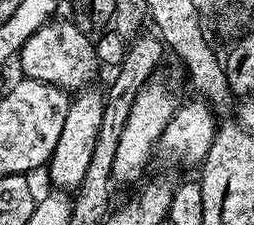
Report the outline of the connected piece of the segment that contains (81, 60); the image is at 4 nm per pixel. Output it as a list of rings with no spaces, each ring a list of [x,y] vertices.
[[[54,18],[44,23],[21,46],[19,60],[21,59],[21,75],[27,79],[43,81],[56,87],[64,87],[73,93],[84,89],[94,82],[93,79],[99,70],[97,61],[97,48],[92,38],[88,39],[69,19]]]

